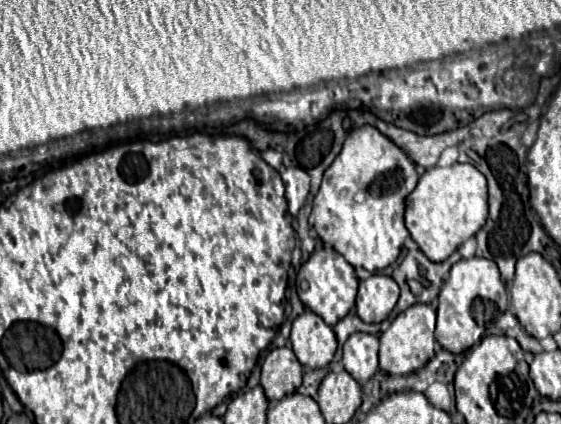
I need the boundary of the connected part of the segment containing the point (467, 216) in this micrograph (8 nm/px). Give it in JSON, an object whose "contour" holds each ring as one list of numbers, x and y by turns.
{"contour":[[452,164,452,166,434,166,428,168,422,176,420,182,416,186,416,190,406,198,406,228,412,236,412,240,420,246,420,250,424,254,428,254,428,258,432,258,434,262,442,262,444,258,448,258,462,242,466,242,468,238,472,238,484,224,488,218,488,188,486,188,486,178,484,174,480,174,472,164]]}

